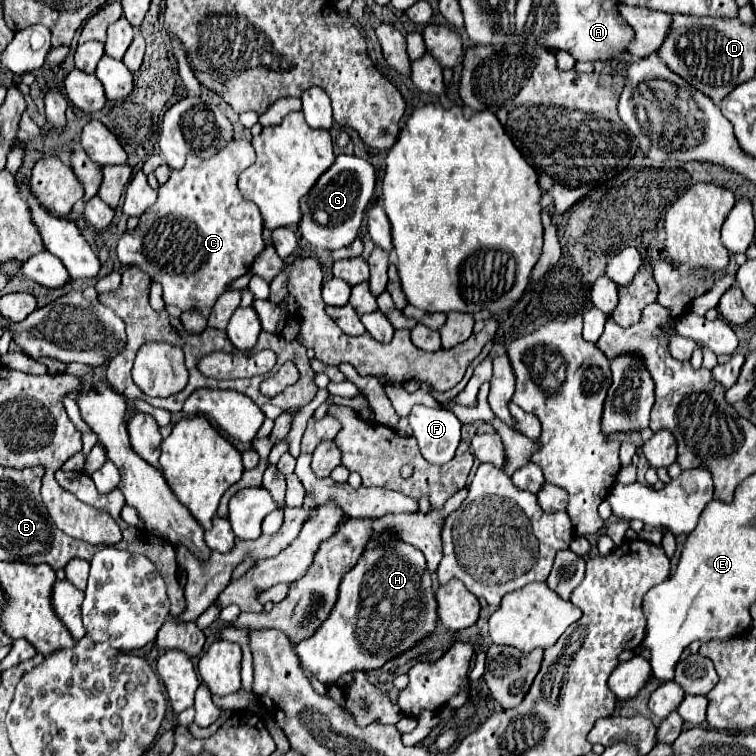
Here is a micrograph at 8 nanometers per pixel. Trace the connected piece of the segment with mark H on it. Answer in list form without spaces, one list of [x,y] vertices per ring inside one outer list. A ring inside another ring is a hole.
[[[390,541],[360,555],[356,567],[340,583],[332,615],[312,637],[296,645],[296,653],[304,669],[312,671],[324,685],[332,685],[346,673],[378,671],[386,661],[430,637],[436,625],[438,603],[424,555],[408,543]],[[358,637],[364,637],[364,643]]]

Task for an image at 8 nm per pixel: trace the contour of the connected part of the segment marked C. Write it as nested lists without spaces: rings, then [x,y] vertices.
[[[230,139],[226,147],[222,147],[214,157],[202,161],[196,155],[186,159],[184,169],[172,171],[170,179],[158,189],[158,199],[148,211],[142,213],[140,223],[134,231],[126,231],[116,247],[118,261],[122,267],[140,267],[150,279],[158,281],[164,289],[164,303],[176,305],[182,311],[198,309],[204,317],[212,309],[212,303],[228,291],[230,283],[238,277],[246,275],[256,259],[256,255],[264,249],[262,241],[262,217],[258,207],[252,201],[246,201],[238,187],[238,175],[254,163],[254,149],[248,139]]]

